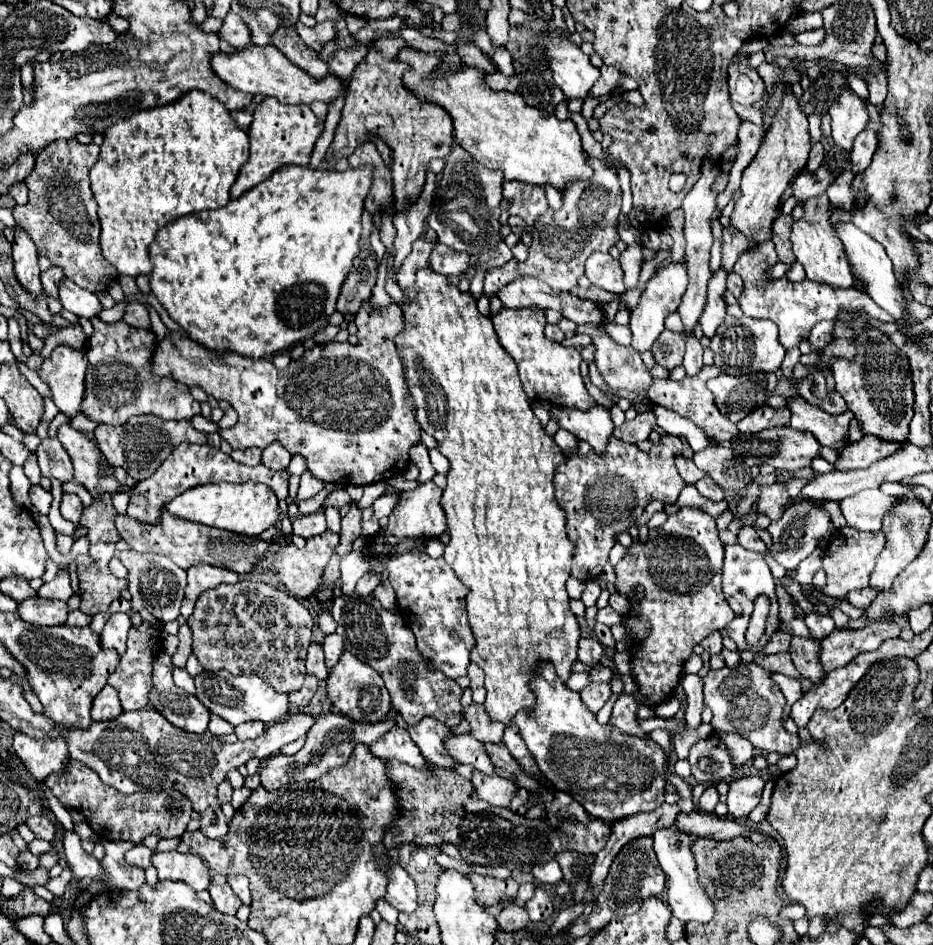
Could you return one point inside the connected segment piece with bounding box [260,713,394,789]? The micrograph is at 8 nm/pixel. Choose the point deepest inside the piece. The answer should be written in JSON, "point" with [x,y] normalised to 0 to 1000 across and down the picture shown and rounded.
{"point":[354,785]}

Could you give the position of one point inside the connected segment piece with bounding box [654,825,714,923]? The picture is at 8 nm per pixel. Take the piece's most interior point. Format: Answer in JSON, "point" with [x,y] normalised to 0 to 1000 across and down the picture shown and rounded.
{"point":[735,950]}

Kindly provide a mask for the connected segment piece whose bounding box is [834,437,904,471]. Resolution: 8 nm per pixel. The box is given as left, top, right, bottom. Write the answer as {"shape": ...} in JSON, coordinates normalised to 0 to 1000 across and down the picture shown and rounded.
{"shape":[[[924,462],[922,467],[909,471],[900,486],[894,490],[896,498],[911,498],[911,496],[926,496],[956,479],[960,479],[962,475],[967,475],[969,471],[960,471],[956,467],[943,467],[943,462]]]}

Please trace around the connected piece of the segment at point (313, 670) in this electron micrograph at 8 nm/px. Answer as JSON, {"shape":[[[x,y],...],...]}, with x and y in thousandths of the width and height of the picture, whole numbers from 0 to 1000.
{"shape":[[[334,680],[330,685],[328,708],[330,708],[332,714],[339,714],[341,719],[349,719],[352,716],[352,708],[347,704],[347,693],[345,693],[345,680]]]}

